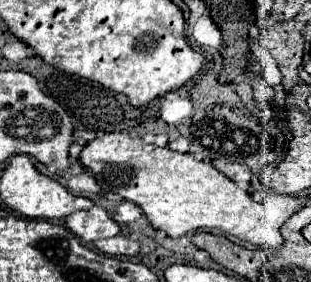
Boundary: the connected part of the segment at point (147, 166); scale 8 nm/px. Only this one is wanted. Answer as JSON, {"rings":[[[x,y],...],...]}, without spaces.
{"rings":[[[112,132],[88,142],[80,152],[80,164],[94,174],[102,190],[138,204],[150,226],[154,230],[164,230],[170,238],[200,228],[218,228],[262,248],[276,250],[282,246],[280,226],[290,212],[268,202],[252,200],[246,190],[234,186],[222,172],[196,160],[192,154],[172,152],[168,148],[144,144],[140,138]]]}

